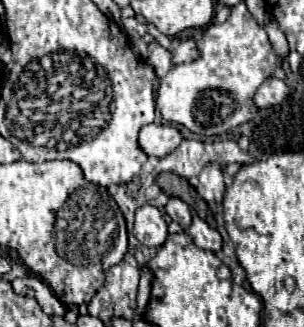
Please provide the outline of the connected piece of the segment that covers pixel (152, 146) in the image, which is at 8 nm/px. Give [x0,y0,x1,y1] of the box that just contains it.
[140,123,182,157]

